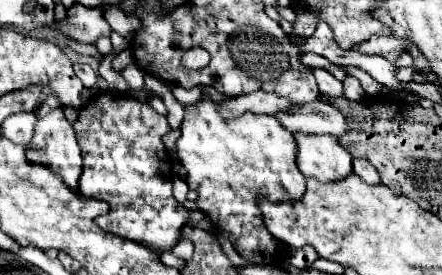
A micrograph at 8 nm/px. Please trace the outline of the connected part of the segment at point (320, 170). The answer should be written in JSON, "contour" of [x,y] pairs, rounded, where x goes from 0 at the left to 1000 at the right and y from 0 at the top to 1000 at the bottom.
{"contour":[[[667,484],[676,571],[672,600],[690,644],[708,644],[722,665],[753,665],[799,629],[799,571],[767,527],[753,491],[690,491]]]}

